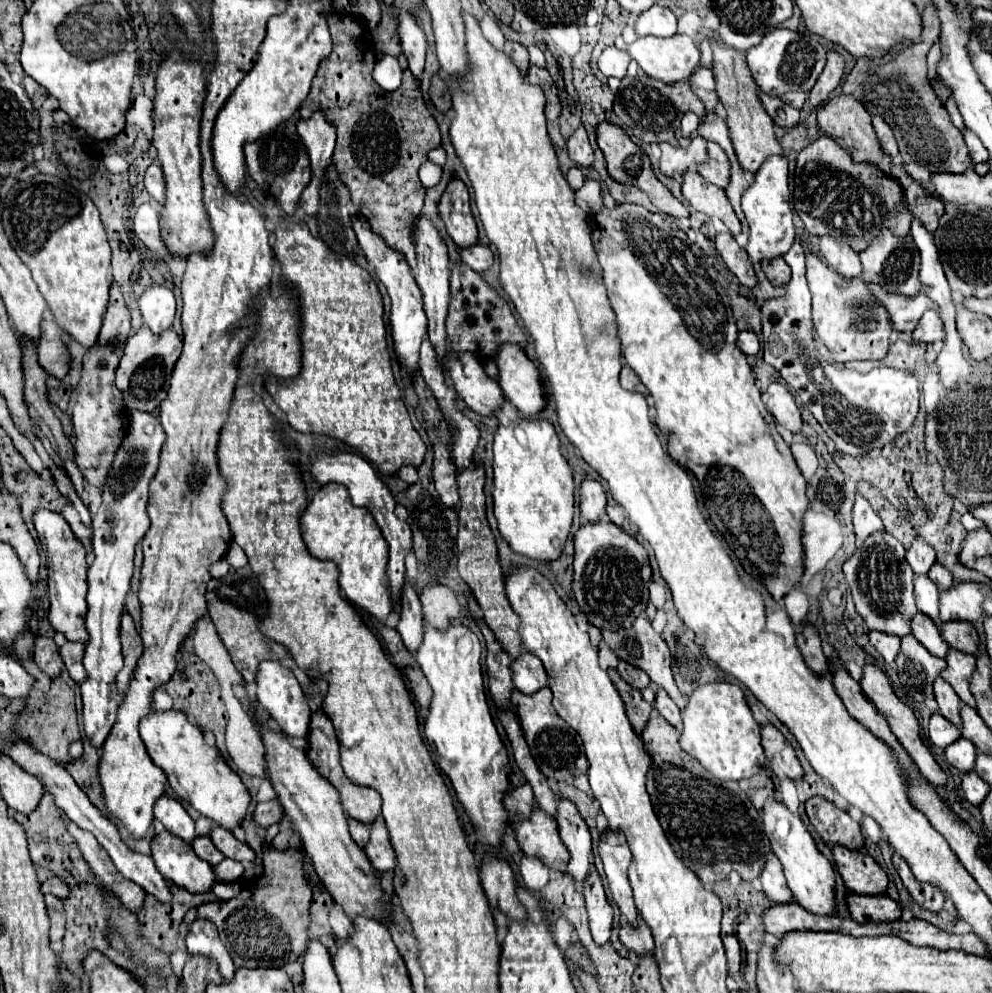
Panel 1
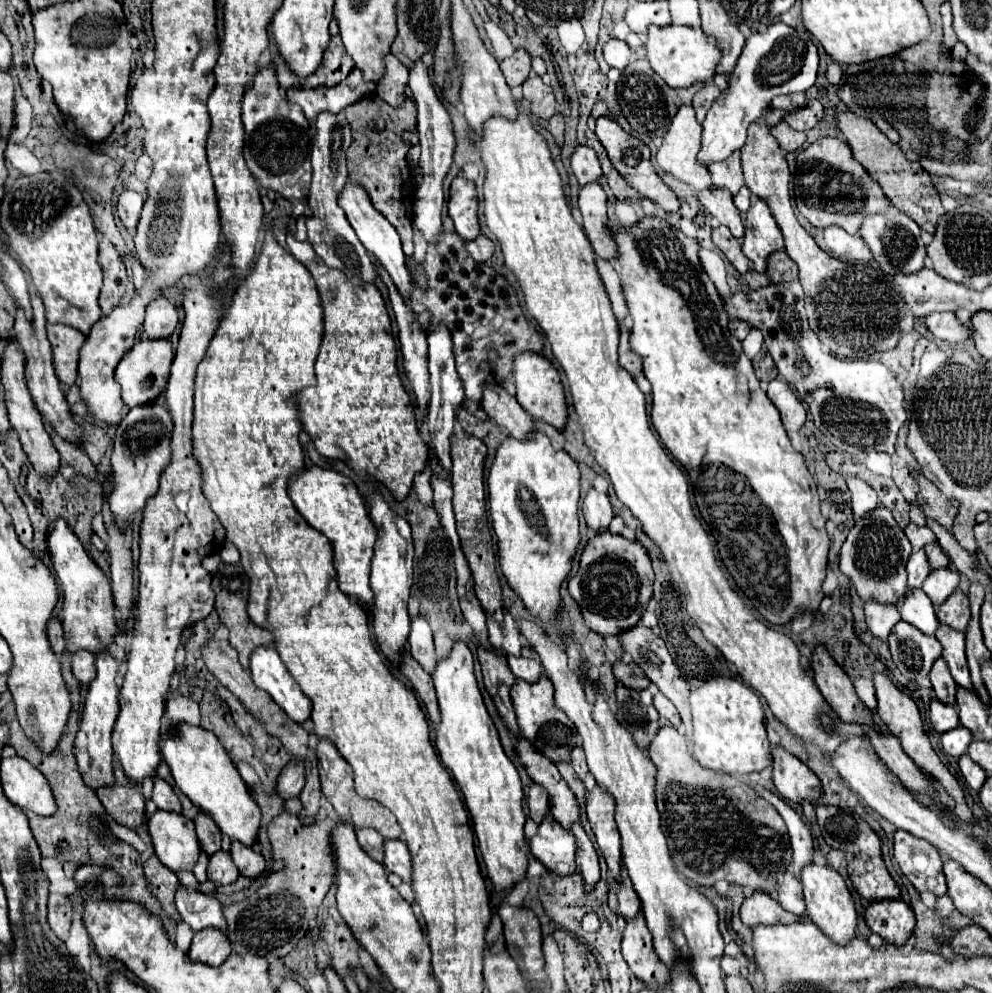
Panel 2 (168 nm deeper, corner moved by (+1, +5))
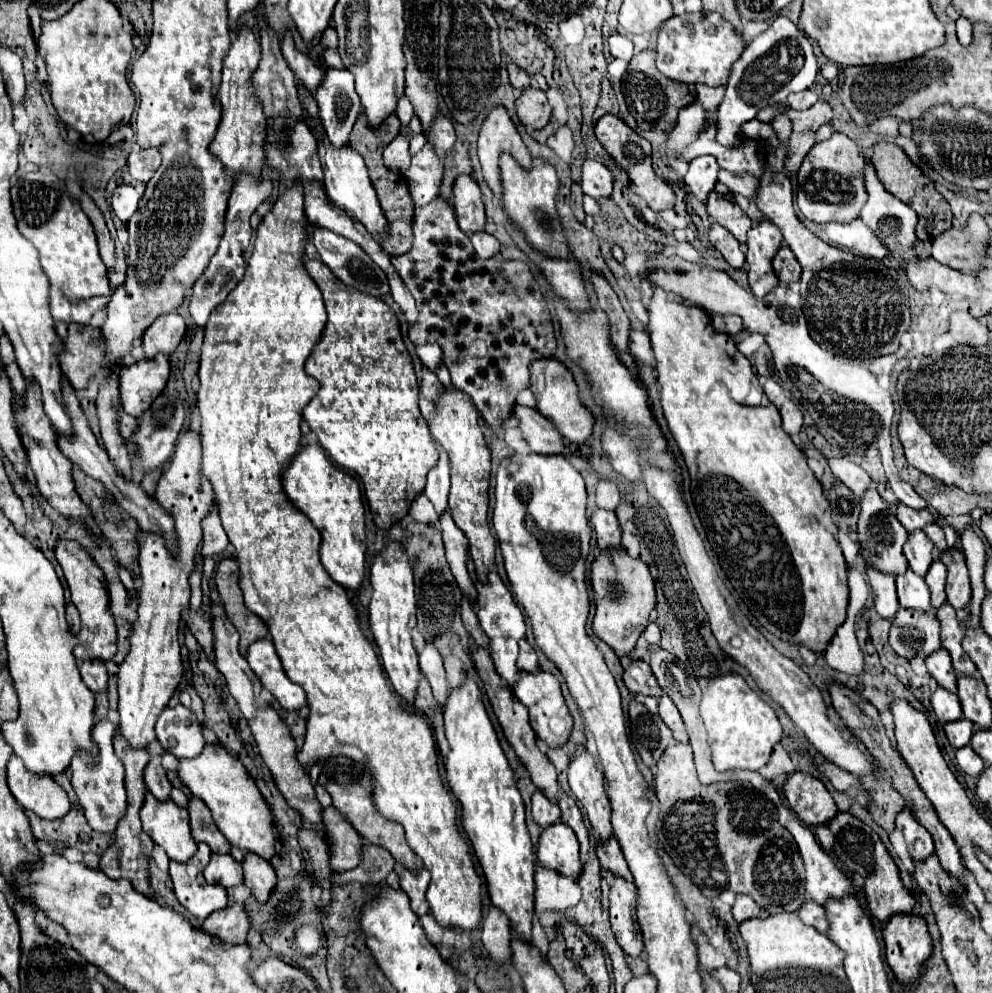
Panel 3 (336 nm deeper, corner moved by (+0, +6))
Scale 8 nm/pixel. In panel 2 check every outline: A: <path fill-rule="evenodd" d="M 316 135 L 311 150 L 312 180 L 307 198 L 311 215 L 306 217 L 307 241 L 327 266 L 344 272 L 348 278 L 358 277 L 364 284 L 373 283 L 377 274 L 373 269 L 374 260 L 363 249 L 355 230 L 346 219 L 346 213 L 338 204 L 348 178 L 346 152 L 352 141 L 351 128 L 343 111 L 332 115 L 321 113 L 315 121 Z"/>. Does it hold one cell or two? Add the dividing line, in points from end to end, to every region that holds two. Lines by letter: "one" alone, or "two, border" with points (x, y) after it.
A: one

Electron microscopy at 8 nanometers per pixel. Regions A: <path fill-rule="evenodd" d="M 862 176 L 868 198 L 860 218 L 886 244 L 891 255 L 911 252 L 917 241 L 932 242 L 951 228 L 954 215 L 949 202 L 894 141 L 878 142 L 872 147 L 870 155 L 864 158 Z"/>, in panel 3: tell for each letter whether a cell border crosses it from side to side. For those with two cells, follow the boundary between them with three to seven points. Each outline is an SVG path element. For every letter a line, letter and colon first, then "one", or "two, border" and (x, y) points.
A: two, border (870, 155), (872, 165), (882, 185), (916, 214), (914, 234), (917, 240)

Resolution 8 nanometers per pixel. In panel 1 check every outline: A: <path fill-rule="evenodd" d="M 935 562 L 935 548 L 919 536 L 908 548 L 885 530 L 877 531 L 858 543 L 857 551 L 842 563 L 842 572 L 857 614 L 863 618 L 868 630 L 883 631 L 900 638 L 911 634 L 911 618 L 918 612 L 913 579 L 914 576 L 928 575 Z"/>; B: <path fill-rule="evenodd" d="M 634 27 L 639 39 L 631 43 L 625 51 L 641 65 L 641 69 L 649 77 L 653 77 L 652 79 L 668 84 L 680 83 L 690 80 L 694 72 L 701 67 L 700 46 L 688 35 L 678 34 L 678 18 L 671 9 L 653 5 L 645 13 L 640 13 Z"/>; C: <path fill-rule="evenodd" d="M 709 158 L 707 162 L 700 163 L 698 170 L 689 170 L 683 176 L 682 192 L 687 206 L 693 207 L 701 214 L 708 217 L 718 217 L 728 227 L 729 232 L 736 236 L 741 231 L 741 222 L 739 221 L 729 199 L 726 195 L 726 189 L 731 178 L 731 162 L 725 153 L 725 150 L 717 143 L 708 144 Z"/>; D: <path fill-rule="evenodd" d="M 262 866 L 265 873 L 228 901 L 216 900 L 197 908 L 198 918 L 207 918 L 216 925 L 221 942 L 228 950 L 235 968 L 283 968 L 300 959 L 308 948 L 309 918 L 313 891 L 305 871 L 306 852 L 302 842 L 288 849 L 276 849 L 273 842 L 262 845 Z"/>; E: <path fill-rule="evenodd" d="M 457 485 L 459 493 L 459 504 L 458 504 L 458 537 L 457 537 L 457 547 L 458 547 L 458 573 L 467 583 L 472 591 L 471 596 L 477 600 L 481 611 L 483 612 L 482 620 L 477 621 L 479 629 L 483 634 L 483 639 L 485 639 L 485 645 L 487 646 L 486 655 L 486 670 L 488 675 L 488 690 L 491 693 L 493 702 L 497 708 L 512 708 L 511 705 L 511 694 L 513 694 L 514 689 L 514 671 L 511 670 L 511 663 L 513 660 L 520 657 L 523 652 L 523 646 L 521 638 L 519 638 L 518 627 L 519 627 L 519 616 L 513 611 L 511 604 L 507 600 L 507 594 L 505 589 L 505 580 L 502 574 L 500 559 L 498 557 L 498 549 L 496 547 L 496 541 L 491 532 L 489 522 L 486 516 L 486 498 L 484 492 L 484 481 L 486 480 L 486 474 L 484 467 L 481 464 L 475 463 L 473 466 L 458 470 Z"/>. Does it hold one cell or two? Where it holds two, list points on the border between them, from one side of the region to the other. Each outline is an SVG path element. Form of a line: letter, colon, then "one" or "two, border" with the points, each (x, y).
A: two, border (906, 548), (906, 561), (914, 575)
B: two, border (677, 34), (668, 37), (653, 35), (639, 37)
C: two, border (698, 170), (707, 180), (723, 190)
D: one
E: two, border (483, 619), (502, 648), (513, 659)

